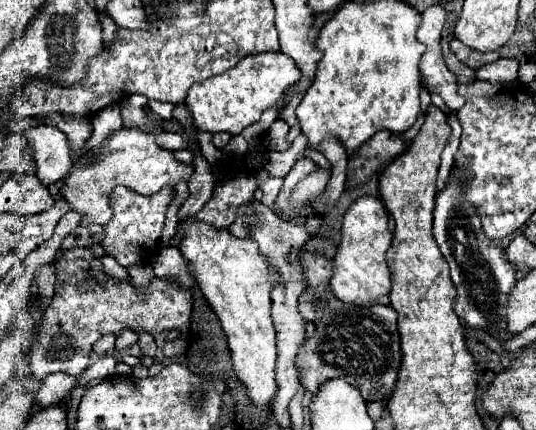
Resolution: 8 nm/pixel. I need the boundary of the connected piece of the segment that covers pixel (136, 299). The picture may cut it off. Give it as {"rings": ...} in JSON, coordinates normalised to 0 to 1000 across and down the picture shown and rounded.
{"rings":[[[136,577],[125,581],[103,614],[103,688],[91,707],[91,735],[76,744],[69,791],[54,823],[54,856],[58,874],[69,884],[80,884],[88,870],[118,865],[129,874],[147,874],[166,851],[166,828],[174,800],[196,781],[215,777],[222,781],[229,767],[248,772],[274,772],[282,781],[293,781],[300,772],[315,772],[323,763],[338,763],[338,772],[353,767],[353,735],[356,735],[356,679],[341,665],[326,665],[323,647],[285,647],[271,674],[256,674],[244,651],[218,656],[211,642],[192,633],[188,605],[170,586],[170,577]]]}

